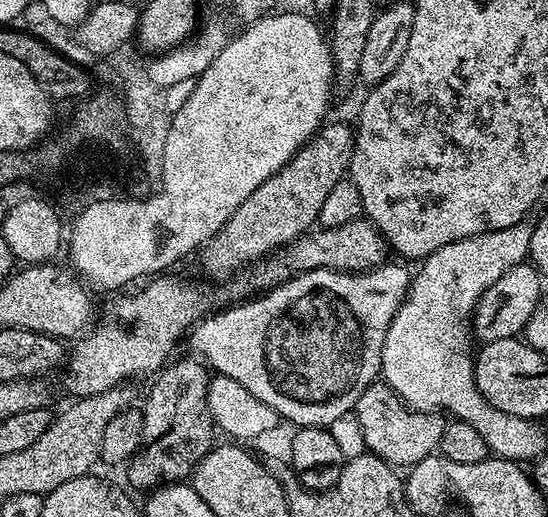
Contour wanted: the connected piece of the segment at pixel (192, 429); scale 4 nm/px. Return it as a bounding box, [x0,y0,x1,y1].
[126,359,214,490]

